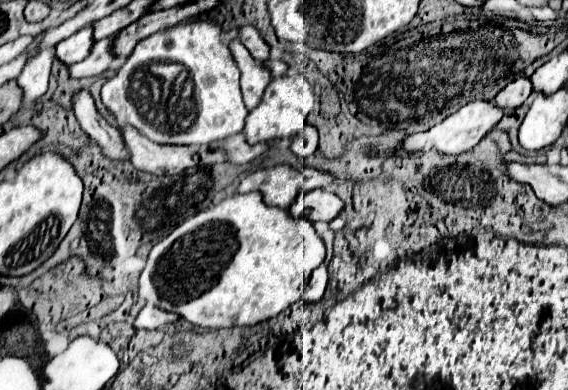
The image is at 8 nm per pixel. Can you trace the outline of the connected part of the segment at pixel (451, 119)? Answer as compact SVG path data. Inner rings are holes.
M481 100L469 102L459 112L447 116L443 122L435 124L427 132L417 132L417 134L411 134L411 136L403 138L401 148L407 150L407 152L435 148L435 150L439 150L443 154L461 154L461 152L473 148L501 118L503 118L503 112L493 102L481 102Z

